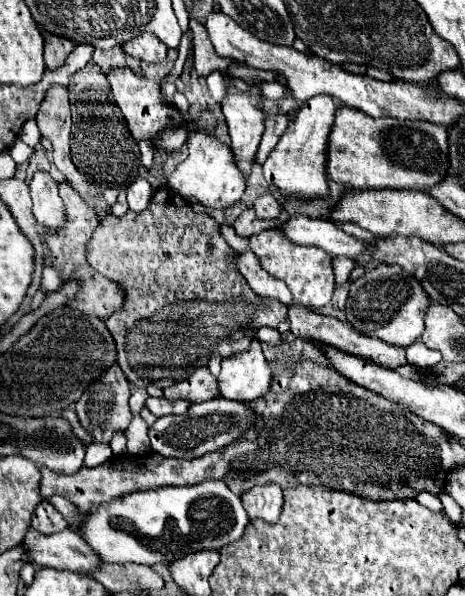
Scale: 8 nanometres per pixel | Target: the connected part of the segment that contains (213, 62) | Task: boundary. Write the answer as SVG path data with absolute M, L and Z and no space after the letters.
M197 21L189 23L193 31L193 43L195 43L195 71L199 77L207 77L213 69L227 69L232 63L239 63L230 57L219 57L213 51L213 45L207 37L207 31Z

